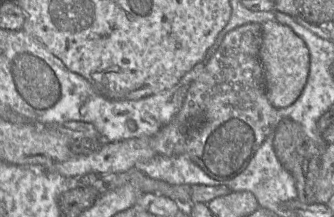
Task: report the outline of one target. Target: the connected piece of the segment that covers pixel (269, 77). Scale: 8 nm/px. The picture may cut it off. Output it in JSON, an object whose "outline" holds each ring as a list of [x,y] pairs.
{"outline":[[[266,21],[261,24],[261,28],[259,57],[263,67],[267,97],[276,109],[285,108],[297,100],[305,87],[310,68],[309,50],[305,42],[287,25],[278,21]]]}

